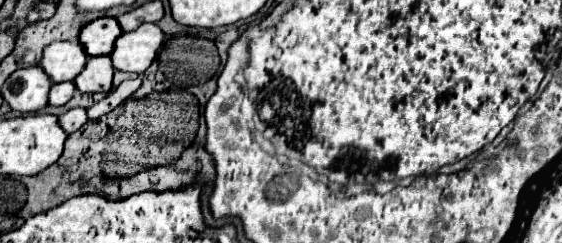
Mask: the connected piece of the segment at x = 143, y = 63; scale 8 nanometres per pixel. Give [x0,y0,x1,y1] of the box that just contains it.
[110,23,164,75]

